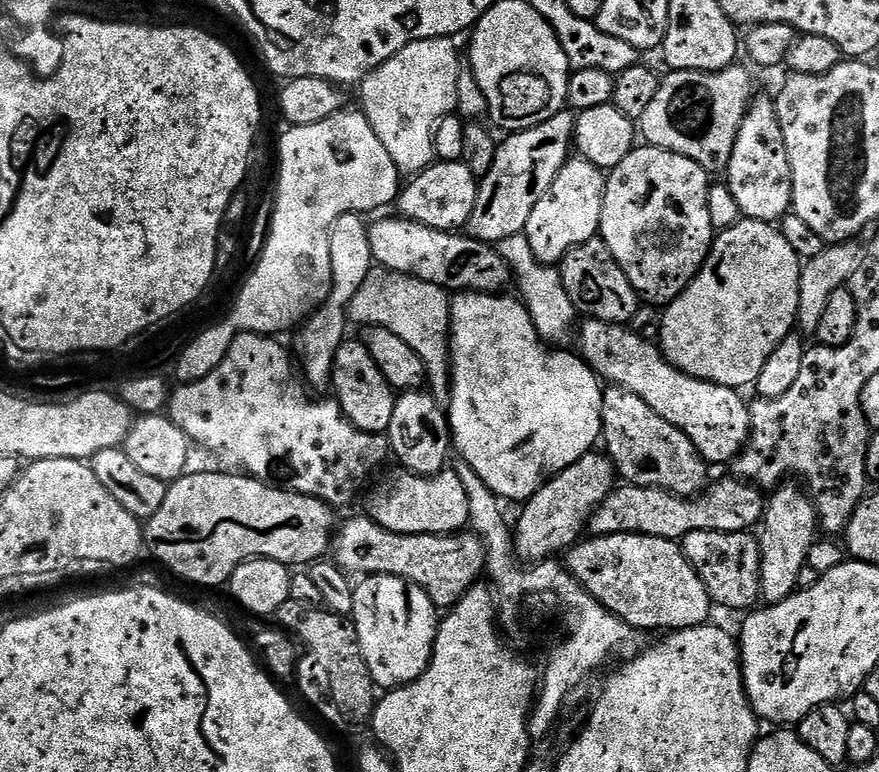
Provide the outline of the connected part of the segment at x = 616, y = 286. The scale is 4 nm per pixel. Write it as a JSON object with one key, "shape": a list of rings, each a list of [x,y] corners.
{"shape":[[[597,238],[570,250],[570,254],[566,254],[559,265],[559,270],[566,286],[566,294],[570,294],[570,302],[574,302],[581,317],[621,326],[631,325],[635,321],[642,301],[630,278],[626,278],[622,266],[618,266],[614,254],[610,254],[604,240]]]}

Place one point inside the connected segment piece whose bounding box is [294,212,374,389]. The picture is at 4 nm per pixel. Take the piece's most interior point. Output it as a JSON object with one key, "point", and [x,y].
{"point":[351,260]}

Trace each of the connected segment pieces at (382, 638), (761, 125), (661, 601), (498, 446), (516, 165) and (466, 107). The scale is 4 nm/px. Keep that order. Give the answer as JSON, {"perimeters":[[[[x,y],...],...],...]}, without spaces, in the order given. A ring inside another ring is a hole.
{"perimeters":[[[[364,576],[361,581],[354,588],[354,610],[350,619],[356,628],[360,649],[366,658],[373,685],[380,690],[391,690],[401,688],[403,684],[413,684],[432,661],[438,631],[438,609],[435,602],[428,597],[426,590],[397,576]]],[[[757,95],[738,126],[734,154],[726,169],[730,194],[738,201],[741,217],[775,225],[789,215],[792,206],[792,171],[782,138],[782,126],[776,117],[776,101],[771,95]]],[[[642,534],[592,536],[567,549],[567,556],[566,567],[573,578],[580,581],[580,587],[585,588],[603,608],[624,621],[629,629],[645,628],[648,632],[656,632],[659,628],[665,628],[663,631],[671,634],[709,623],[711,616],[708,615],[714,611],[710,594],[702,578],[686,558],[683,547],[675,539]]],[[[466,292],[457,295],[451,301],[452,305],[452,386],[446,401],[448,426],[452,430],[452,446],[455,455],[472,467],[474,474],[482,478],[482,482],[501,501],[520,500],[527,502],[547,480],[557,476],[562,470],[578,463],[583,456],[589,455],[592,448],[597,447],[602,436],[602,398],[604,388],[599,376],[592,370],[592,365],[579,355],[571,356],[568,350],[553,350],[540,339],[538,330],[534,330],[534,322],[526,310],[523,300],[515,295],[493,294],[491,292]]],[[[565,110],[546,122],[524,132],[511,133],[501,139],[496,149],[494,166],[479,181],[474,202],[474,214],[466,225],[467,235],[484,244],[499,245],[502,238],[523,232],[538,198],[550,190],[550,182],[570,159],[570,149],[576,134],[577,113]]],[[[451,36],[410,42],[410,46],[398,50],[394,58],[382,62],[382,66],[378,66],[358,85],[360,100],[364,103],[362,105],[364,116],[370,122],[374,134],[378,134],[378,142],[386,146],[386,154],[394,158],[394,166],[401,174],[415,174],[426,170],[437,159],[434,146],[436,128],[446,117],[457,112],[461,119],[474,122],[483,119],[488,113],[489,102],[478,85],[471,64],[462,63],[462,52],[461,49],[460,52],[456,49],[456,43],[457,41]]]]}

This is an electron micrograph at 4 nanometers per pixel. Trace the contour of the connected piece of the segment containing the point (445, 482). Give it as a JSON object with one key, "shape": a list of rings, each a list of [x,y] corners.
{"shape":[[[396,470],[369,494],[366,515],[388,532],[411,536],[450,536],[465,531],[470,524],[464,483],[455,470],[445,470],[436,476],[419,476],[407,470]]]}

